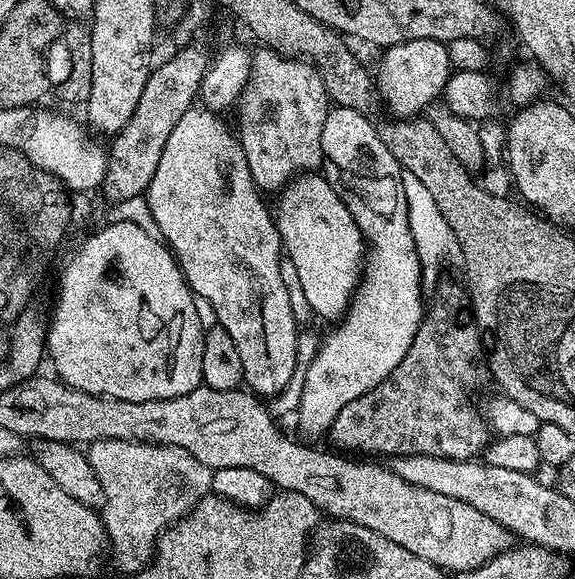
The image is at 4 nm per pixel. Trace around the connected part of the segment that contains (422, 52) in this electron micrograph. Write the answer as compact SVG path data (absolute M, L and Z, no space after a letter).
M418 39L405 41L401 45L393 45L382 52L379 59L379 72L373 78L377 84L377 94L384 108L395 114L399 121L407 121L418 116L420 112L431 106L442 96L451 80L451 52L448 44L437 40Z

